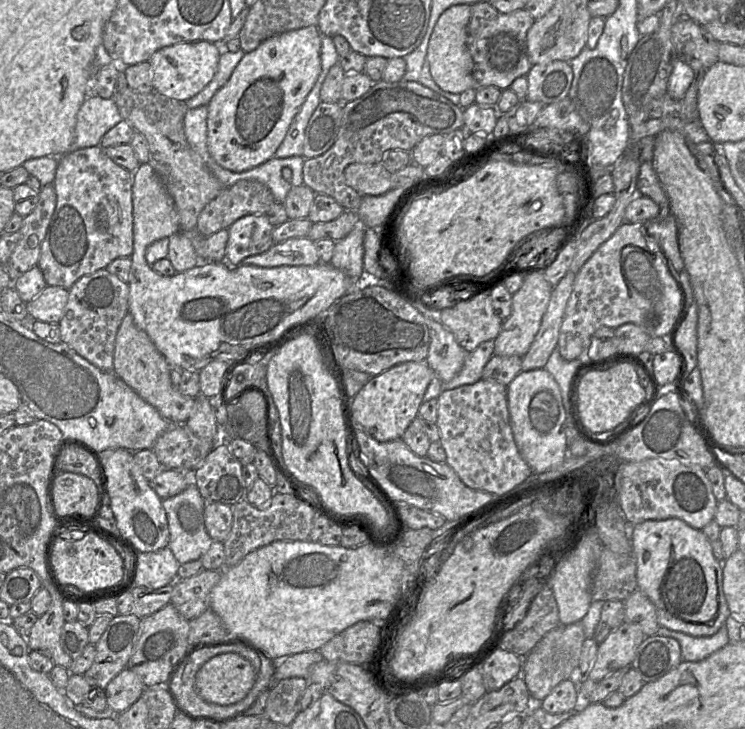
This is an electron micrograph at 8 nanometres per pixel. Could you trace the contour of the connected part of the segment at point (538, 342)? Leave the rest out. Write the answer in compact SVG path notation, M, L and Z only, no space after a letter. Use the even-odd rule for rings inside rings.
M568 270L558 284L553 287L540 328L528 352L522 357L522 371L543 368L557 346L560 326L572 293L575 276L576 273Z

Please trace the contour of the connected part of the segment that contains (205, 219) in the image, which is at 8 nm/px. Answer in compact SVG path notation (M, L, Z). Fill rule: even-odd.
M244 179L225 187L200 212L195 231L202 236L227 229L246 215L265 215L276 202L270 189L263 183Z

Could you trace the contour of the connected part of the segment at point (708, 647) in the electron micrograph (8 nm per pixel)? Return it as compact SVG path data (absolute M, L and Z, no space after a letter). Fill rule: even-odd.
M724 624L715 634L707 637L692 637L664 627L659 627L656 635L675 639L680 645L682 660L689 662L701 661L729 642Z

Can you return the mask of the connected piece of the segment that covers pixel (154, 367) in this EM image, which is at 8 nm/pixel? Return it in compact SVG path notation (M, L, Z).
M127 312L118 329L114 350L113 372L142 399L155 407L165 419L185 423L194 414L195 399L182 395L170 378L170 365L147 333L138 329Z

